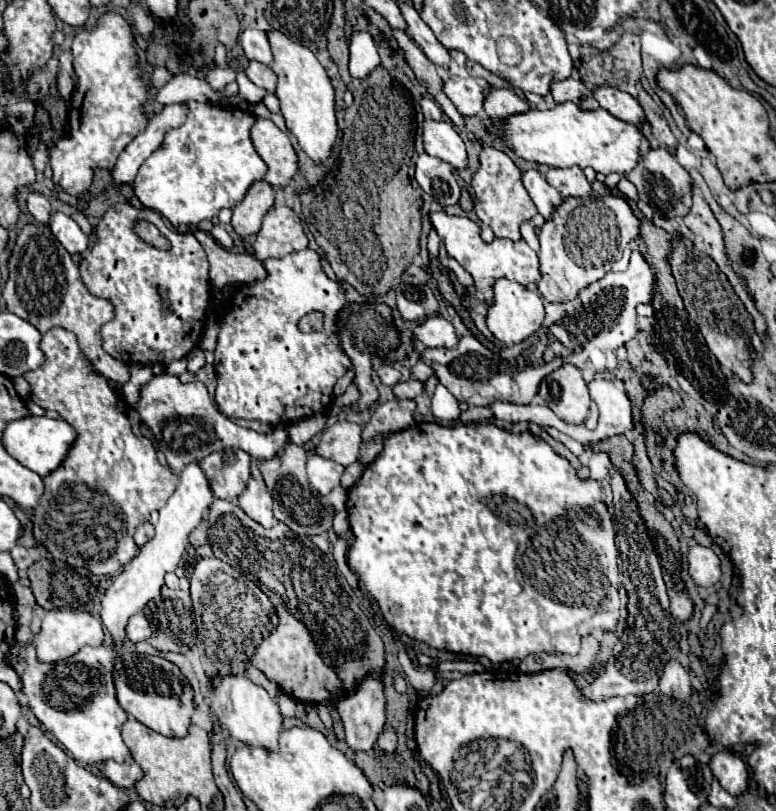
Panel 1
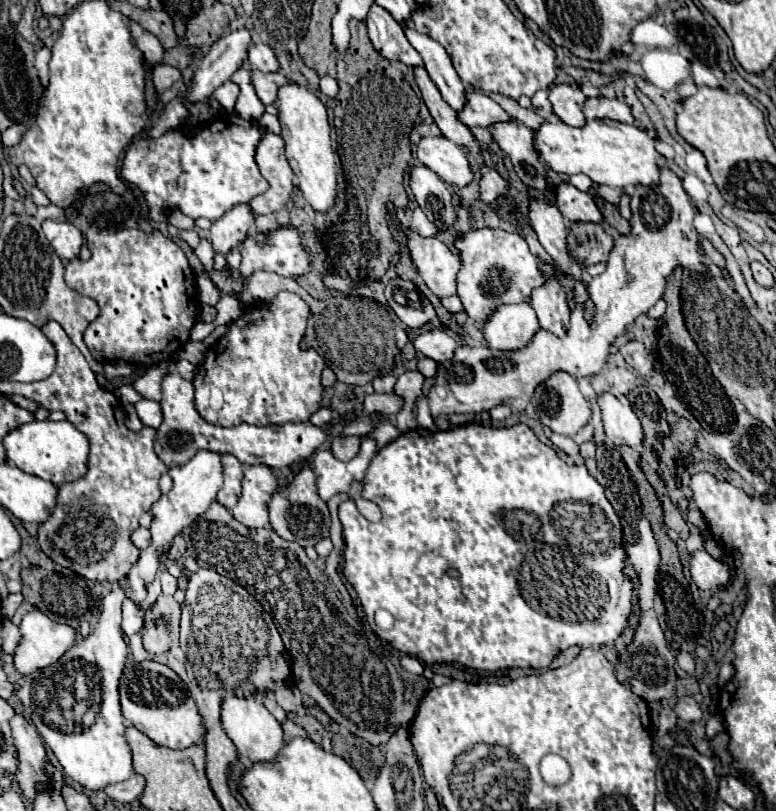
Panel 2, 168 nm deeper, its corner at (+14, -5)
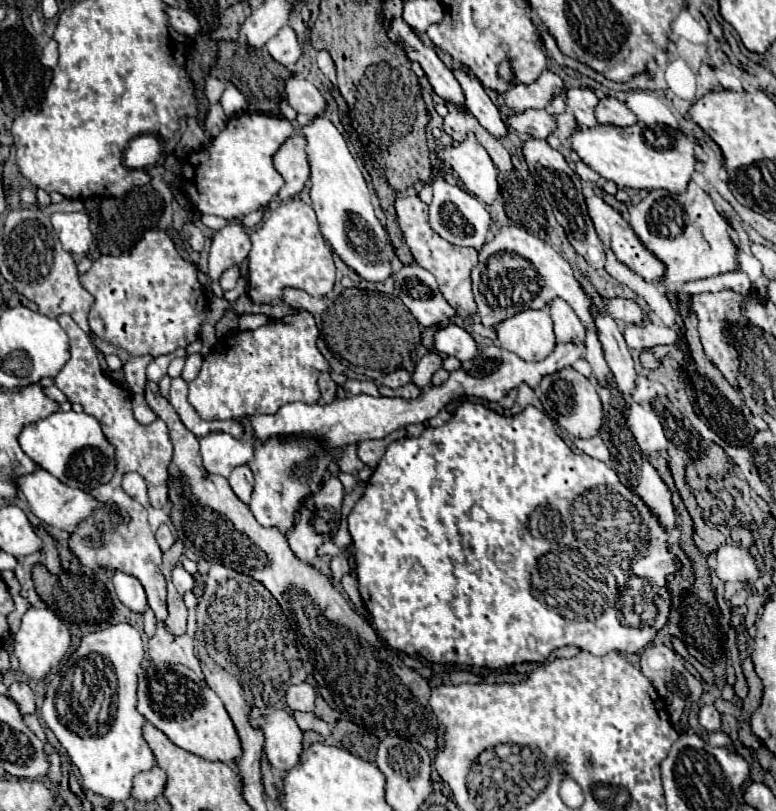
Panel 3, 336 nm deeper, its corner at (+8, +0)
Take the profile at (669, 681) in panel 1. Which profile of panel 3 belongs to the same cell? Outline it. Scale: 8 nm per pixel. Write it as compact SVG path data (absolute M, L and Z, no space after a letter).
M702 706L700 708L700 724L708 730L708 732L716 732L720 730L720 712L714 706Z

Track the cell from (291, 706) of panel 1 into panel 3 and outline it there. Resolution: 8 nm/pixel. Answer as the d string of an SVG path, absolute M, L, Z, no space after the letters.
M294 712L294 720L296 720L296 724L298 724L302 730L314 730L314 732L322 734L324 738L328 738L328 736L332 734L330 726L328 726L324 720L316 718L314 712Z

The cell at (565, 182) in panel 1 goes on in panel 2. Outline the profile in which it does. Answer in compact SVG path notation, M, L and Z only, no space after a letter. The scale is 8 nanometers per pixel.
M564 181L558 183L554 185L552 193L556 207L568 221L592 221L592 223L604 221L594 199L588 193L578 191L572 183L564 183Z

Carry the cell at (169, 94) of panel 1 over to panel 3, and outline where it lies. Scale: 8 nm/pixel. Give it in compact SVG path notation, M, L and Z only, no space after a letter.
M232 84L224 90L220 104L222 104L226 116L236 116L236 114L240 114L240 112L246 110L246 98Z

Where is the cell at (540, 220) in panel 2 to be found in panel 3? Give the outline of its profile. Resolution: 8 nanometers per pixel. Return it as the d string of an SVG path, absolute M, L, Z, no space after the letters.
M598 318L598 338L602 342L606 362L614 372L618 388L626 396L632 396L636 388L636 370L618 324L610 322L610 318Z

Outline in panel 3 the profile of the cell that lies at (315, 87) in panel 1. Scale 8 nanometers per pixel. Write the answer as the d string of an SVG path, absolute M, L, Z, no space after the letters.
M318 116L310 126L304 126L304 136L308 142L306 154L310 160L312 208L316 212L318 228L324 242L362 280L386 282L396 274L394 264L398 264L398 260L388 240L388 232L374 214L368 184L348 150L344 136L324 116Z

